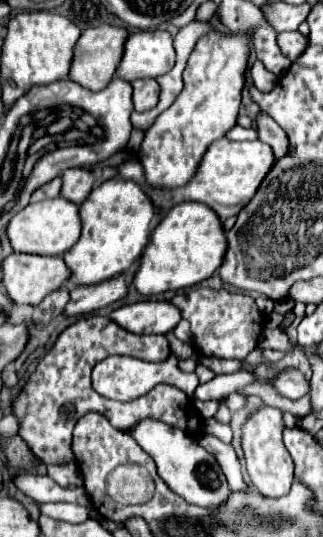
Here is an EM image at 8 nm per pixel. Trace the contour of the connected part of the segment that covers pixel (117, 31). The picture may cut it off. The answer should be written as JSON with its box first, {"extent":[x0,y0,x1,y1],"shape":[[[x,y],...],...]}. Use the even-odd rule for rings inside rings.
{"extent":[67,25,129,91],"shape":[[[99,25],[99,27],[83,31],[77,45],[75,45],[71,71],[67,77],[71,81],[83,85],[89,91],[101,91],[115,75],[115,67],[123,57],[123,43],[125,43],[127,35],[129,35],[127,29],[113,27],[113,25]]]}

